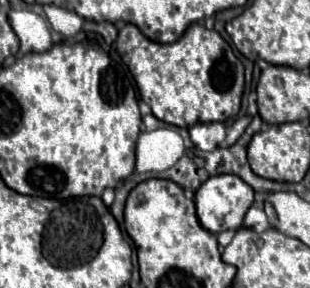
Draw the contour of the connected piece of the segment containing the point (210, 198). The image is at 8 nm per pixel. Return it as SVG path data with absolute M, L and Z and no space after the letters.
M221 174L211 176L207 182L201 184L201 188L195 192L195 206L197 206L197 218L203 228L207 228L213 234L219 234L223 230L237 230L243 224L243 216L253 204L253 188L245 184L235 174Z

